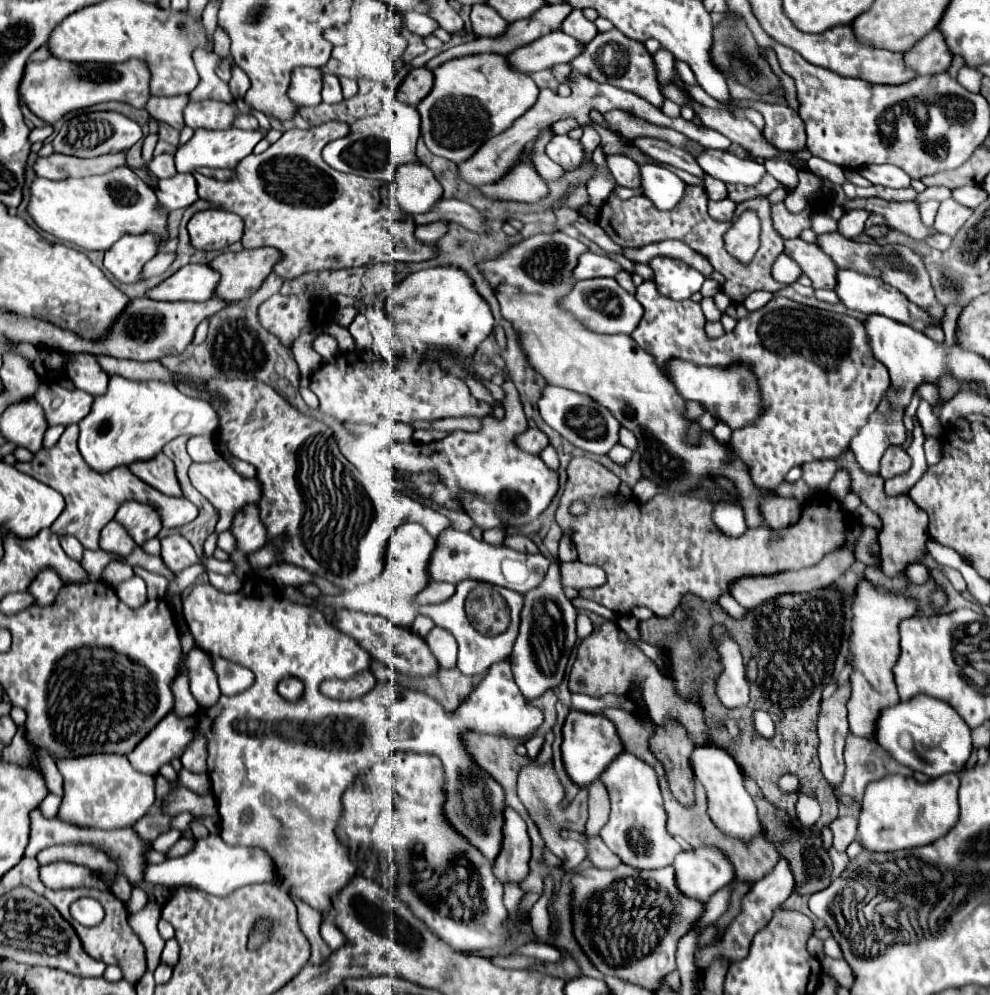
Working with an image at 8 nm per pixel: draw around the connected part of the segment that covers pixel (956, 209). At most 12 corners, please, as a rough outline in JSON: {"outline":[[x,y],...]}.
{"outline":[[948,198],[938,208],[934,228],[954,236],[972,214]]}

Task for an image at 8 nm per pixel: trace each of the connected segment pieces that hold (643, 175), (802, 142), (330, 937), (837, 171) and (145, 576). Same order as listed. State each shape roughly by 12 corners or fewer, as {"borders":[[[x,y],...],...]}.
{"borders":[[[640,166],[640,186],[656,208],[672,210],[686,184],[664,166]],[[734,100],[758,110],[778,150],[806,150],[806,128],[788,104]],[[322,920],[320,936],[332,950],[344,944],[342,932]],[[810,158],[810,170],[836,186],[846,182],[844,170],[822,158]],[[134,568],[148,586],[148,598],[164,598],[168,580],[148,570]]]}

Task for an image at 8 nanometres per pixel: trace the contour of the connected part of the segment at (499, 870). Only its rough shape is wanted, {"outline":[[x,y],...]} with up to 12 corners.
{"outline":[[504,806],[500,882],[528,874],[530,838],[522,816]]}

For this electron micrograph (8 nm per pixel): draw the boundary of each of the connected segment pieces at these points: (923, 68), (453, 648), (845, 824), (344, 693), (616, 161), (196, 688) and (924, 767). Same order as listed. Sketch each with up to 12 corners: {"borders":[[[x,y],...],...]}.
{"borders":[[[932,30],[902,54],[918,76],[946,72],[952,54]],[[432,628],[426,644],[442,668],[456,668],[458,644],[444,628]],[[854,816],[836,818],[830,824],[834,848],[844,852],[856,838]],[[368,670],[352,680],[324,680],[320,692],[334,700],[362,698],[376,680]],[[608,156],[618,186],[638,188],[638,166],[628,156]],[[194,648],[186,666],[190,692],[212,706],[220,688],[206,652]],[[926,694],[884,708],[874,740],[930,778],[960,772],[970,726]]]}

